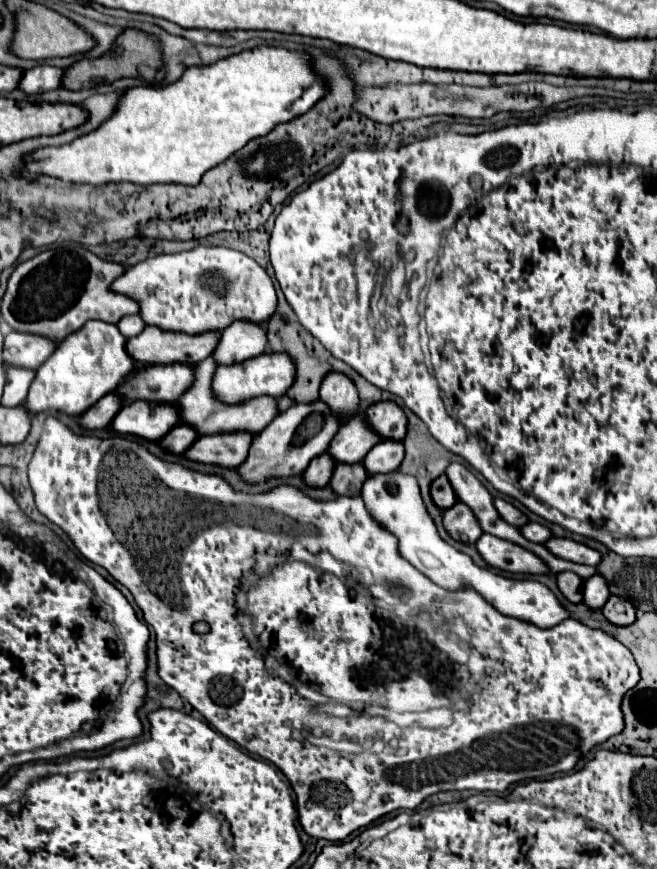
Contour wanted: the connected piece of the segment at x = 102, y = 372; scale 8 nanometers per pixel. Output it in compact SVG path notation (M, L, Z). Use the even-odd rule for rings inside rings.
M90 320L88 324L84 324L84 328L72 332L72 336L68 336L68 340L60 342L56 352L36 370L36 378L34 378L28 398L26 398L26 408L32 414L38 414L42 410L62 410L70 416L82 416L102 396L114 392L116 384L120 384L120 380L124 380L124 376L128 376L134 370L132 356L128 356L128 352L124 352L124 340L126 340L126 336L122 336L122 332L114 324L104 324L102 320Z

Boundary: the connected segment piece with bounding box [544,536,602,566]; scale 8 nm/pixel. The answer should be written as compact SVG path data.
M550 538L548 542L544 542L544 546L560 556L560 558L566 558L566 560L572 560L572 562L578 562L578 564L590 564L590 566L596 566L600 564L600 552L582 544L582 542L576 542L572 538Z

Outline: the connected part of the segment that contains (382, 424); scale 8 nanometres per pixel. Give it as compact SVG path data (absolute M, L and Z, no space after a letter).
M380 402L372 404L366 408L366 418L368 424L384 438L392 440L402 440L406 436L408 420L404 410L396 402Z

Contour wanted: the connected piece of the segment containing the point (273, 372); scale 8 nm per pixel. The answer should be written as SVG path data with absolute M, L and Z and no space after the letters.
M264 352L256 356L256 360L246 360L244 364L220 366L214 374L212 390L218 400L226 404L236 404L262 394L282 396L292 386L292 380L296 380L296 368L292 368L292 360L288 360L288 356L266 356Z

